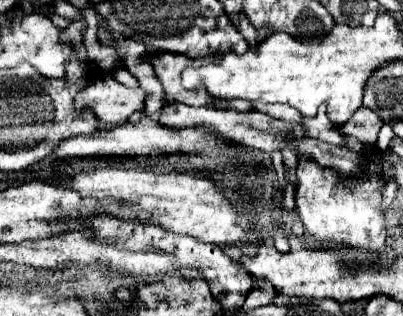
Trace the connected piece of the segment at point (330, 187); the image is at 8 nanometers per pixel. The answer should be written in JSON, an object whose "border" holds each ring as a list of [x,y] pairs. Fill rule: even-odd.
{"border":[[[301,158],[297,178],[299,186],[295,204],[309,236],[313,236],[325,248],[341,244],[353,248],[367,248],[371,252],[383,252],[387,236],[385,218],[379,212],[379,206],[385,184],[383,180],[379,180],[379,176],[359,176],[347,180],[347,184],[339,184],[339,180],[331,176],[329,168],[323,168],[309,158]]]}

